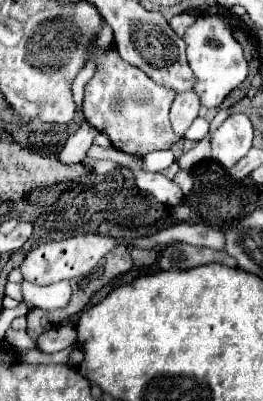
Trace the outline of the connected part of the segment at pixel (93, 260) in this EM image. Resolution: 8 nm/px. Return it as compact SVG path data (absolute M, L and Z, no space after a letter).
M84 235L84 237L68 237L60 241L48 241L30 253L26 253L24 263L20 265L20 271L26 281L34 285L50 285L58 281L70 281L82 275L88 275L92 269L98 267L100 259L104 259L112 247L118 245L112 237L102 237L102 235Z

